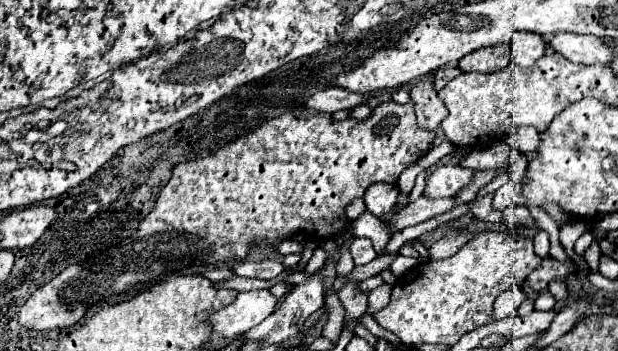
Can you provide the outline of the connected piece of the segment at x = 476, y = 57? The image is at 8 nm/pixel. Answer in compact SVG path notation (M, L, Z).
M508 44L502 46L486 46L480 48L460 60L462 72L496 72L512 62L512 50L508 50Z

